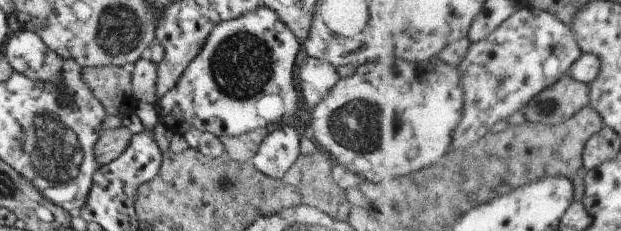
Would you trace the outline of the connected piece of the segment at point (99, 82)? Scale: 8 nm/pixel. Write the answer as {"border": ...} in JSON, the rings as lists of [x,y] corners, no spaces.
{"border":[[[122,66],[82,67],[84,83],[101,101],[107,115],[123,116],[131,113],[135,105],[131,72]]]}

